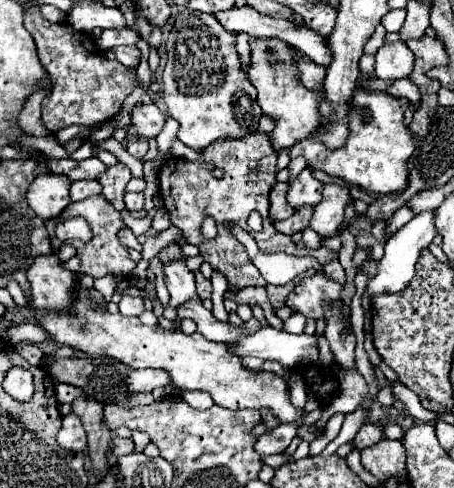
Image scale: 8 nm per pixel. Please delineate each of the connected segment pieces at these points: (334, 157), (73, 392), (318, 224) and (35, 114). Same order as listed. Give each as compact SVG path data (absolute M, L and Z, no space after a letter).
M355 90L353 104L349 108L351 134L347 144L339 150L327 150L323 142L295 144L289 150L291 158L303 156L313 170L323 170L329 176L337 176L349 184L355 184L371 194L395 194L403 192L409 184L407 160L415 152L413 132L403 124L403 114L409 108L409 100L393 98L383 92Z
M57 384L55 394L57 394L59 404L71 404L75 398L83 396L83 390L77 386L71 386L71 384Z
M325 184L323 200L315 206L315 214L313 214L313 220L309 226L323 238L335 236L343 222L345 208L351 200L353 200L353 196L349 192L349 186Z
M45 90L45 94L35 94L27 100L25 110L19 116L19 124L21 130L29 136L49 136L51 132L45 128L43 120L41 120L41 100L47 96L49 90Z

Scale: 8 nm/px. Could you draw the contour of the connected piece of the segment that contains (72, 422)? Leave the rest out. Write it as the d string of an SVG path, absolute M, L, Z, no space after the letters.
M71 412L63 418L63 426L57 434L57 442L61 442L61 446L65 446L67 450L77 450L77 452L87 448L87 434L77 414Z

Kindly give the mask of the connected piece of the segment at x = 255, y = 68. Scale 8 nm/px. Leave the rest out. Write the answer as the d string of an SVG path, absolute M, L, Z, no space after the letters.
M249 38L251 48L251 62L247 70L249 82L257 88L257 104L261 106L263 114L275 120L275 128L269 132L269 140L275 152L283 148L291 148L295 142L309 138L317 124L321 124L319 102L321 92L309 90L299 80L297 70L297 50L291 48L287 42L277 38Z

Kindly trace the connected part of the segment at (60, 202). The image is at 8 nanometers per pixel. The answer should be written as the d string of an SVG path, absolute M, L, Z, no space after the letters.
M39 174L27 190L29 206L43 220L57 218L71 204L69 184L71 180L65 176Z

